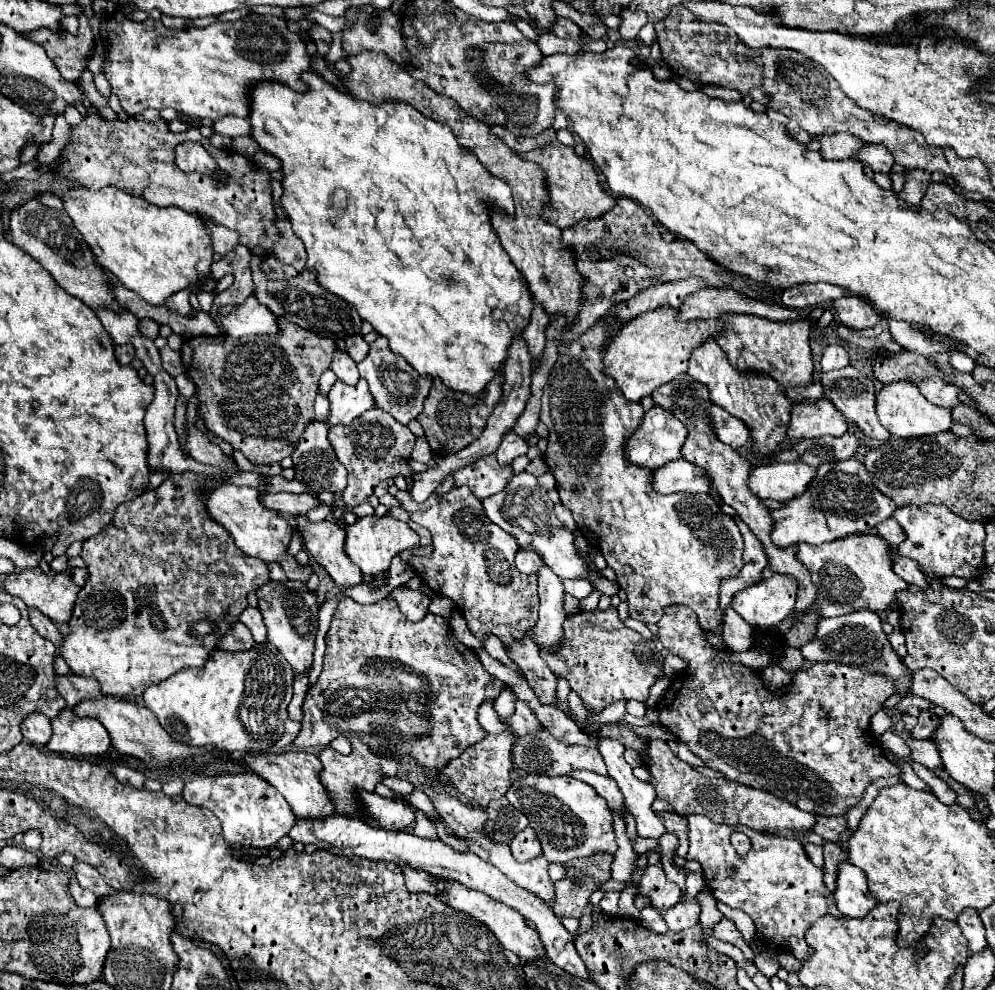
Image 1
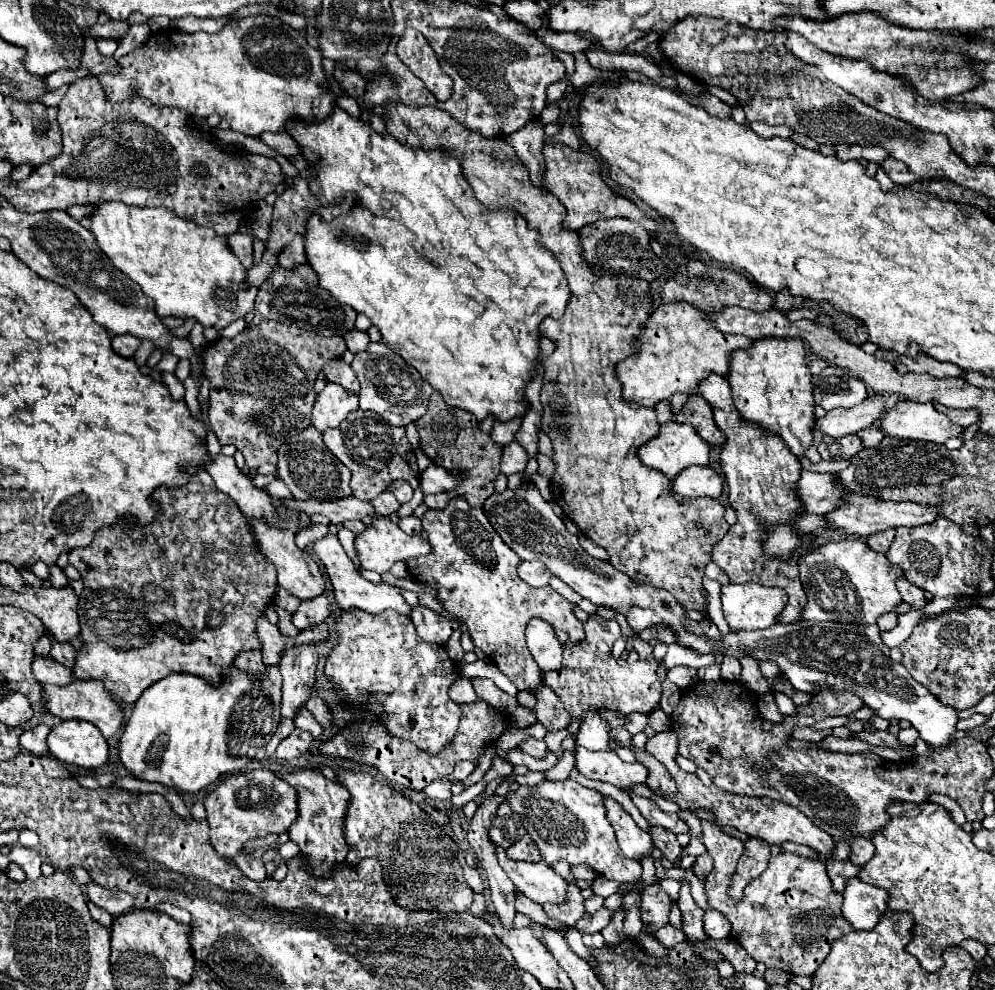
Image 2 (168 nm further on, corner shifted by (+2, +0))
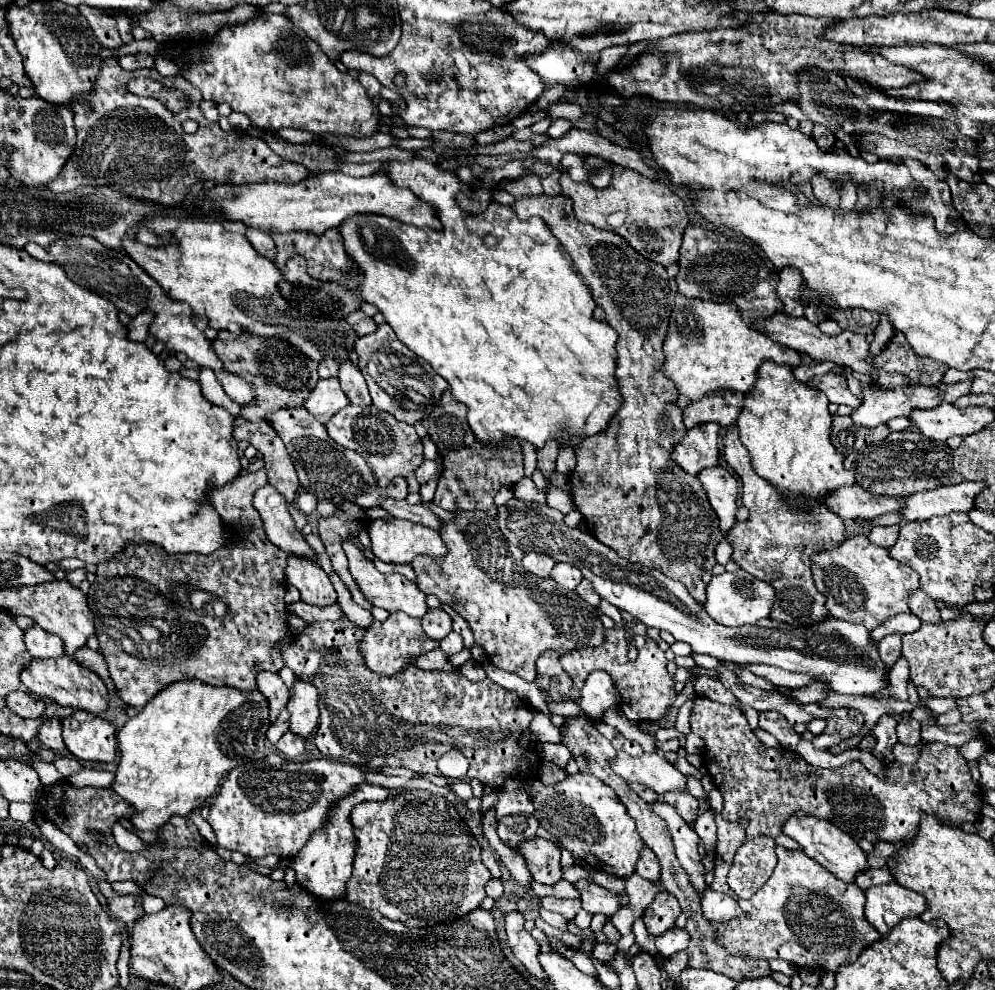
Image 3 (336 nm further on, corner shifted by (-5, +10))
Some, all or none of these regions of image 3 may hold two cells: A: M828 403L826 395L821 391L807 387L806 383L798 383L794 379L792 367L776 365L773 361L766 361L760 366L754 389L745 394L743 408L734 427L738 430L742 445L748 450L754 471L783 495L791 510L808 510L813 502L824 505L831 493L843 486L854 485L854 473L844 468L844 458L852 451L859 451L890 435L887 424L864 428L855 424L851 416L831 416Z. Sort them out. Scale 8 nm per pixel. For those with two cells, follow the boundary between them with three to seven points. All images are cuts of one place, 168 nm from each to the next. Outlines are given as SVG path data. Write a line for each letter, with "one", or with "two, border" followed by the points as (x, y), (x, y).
A: two, border (832, 416), (830, 442), (835, 450), (844, 457)

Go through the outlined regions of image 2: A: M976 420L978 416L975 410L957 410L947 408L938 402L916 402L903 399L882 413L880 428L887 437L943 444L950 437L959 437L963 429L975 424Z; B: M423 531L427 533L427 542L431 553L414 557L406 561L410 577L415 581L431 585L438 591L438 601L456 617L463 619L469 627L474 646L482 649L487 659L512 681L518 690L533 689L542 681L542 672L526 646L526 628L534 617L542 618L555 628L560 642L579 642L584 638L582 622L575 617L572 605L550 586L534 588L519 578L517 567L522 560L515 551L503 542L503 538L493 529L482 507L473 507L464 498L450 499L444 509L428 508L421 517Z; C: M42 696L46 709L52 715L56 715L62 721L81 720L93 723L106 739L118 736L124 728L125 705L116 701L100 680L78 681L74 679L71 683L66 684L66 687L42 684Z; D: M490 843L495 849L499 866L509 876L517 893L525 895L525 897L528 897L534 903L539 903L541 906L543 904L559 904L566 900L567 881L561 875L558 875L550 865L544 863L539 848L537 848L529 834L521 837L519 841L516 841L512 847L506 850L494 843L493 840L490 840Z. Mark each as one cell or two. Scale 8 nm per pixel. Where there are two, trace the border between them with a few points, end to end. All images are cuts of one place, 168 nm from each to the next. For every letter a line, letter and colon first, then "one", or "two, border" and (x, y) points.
A: two, border (935, 403), (952, 422), (959, 424), (963, 428)
B: one
C: one
D: two, border (506, 850), (505, 854), (514, 860), (541, 860)

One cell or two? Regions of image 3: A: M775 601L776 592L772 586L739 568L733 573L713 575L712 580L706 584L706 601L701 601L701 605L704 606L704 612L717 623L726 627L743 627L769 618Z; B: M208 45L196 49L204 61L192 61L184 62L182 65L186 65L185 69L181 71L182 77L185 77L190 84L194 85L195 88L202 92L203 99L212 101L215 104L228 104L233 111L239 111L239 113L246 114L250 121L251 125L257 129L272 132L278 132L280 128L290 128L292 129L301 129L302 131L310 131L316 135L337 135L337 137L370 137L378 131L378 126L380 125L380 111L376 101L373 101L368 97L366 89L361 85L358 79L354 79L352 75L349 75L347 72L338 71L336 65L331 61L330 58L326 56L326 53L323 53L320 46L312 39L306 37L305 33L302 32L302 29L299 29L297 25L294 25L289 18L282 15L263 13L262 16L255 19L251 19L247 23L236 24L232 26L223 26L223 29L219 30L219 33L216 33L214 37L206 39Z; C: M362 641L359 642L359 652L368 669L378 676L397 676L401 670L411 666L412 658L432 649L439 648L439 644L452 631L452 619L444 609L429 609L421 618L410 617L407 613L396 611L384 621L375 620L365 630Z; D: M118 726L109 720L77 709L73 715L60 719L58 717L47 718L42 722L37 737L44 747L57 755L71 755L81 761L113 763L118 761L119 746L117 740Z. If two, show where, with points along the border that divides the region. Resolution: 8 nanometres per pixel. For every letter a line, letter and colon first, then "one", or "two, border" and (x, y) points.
A: one
B: one
C: two, border (421, 618), (420, 622), (423, 631), (439, 642)
D: two, border (61, 719), (61, 737), (69, 754)

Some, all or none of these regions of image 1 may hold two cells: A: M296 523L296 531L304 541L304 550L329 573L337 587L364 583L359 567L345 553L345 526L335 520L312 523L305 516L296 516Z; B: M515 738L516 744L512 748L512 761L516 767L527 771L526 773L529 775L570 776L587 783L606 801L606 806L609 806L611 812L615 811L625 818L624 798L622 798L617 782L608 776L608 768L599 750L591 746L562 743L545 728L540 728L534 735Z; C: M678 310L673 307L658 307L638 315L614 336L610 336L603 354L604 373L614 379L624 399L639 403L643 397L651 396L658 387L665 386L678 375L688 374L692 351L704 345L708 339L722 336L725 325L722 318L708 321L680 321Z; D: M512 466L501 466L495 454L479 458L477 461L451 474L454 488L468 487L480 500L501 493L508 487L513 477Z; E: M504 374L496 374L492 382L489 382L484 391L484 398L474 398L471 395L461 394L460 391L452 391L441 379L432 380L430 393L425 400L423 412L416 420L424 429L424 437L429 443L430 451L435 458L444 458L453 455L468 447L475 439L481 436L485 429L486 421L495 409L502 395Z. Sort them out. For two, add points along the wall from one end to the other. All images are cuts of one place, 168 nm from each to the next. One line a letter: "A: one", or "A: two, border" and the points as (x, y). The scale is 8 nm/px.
A: one
B: two, border (569, 775), (575, 769), (585, 769), (607, 776)
C: one
D: one
E: one

